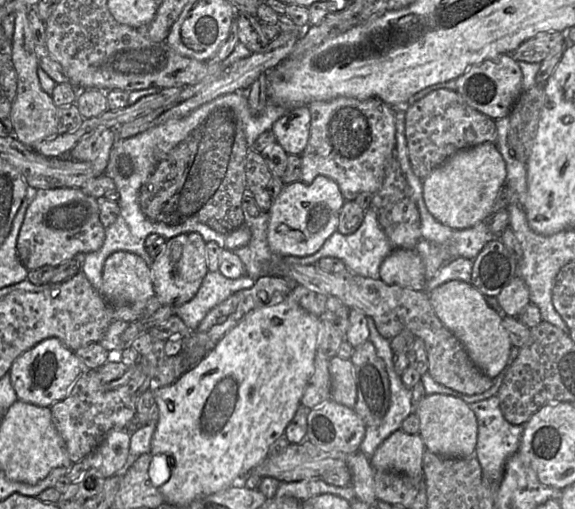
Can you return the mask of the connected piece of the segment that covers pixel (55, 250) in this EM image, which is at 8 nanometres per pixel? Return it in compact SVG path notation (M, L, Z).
M80 188L40 189L30 201L17 242L17 254L22 264L29 270L45 265L58 267L74 258L78 253L88 254L99 250L104 242L105 228L99 218L97 199L86 195Z

